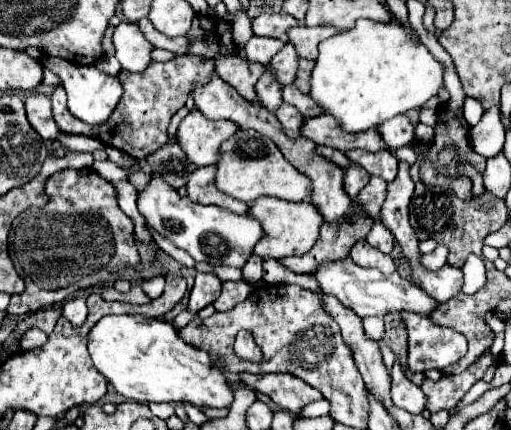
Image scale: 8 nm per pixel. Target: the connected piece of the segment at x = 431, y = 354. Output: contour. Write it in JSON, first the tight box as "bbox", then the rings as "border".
{"bbox":[401,313,467,373],"border":[[[401,313],[403,323],[407,327],[407,337],[409,337],[409,357],[407,357],[407,369],[417,373],[417,371],[427,371],[427,369],[445,369],[459,361],[467,353],[467,341],[461,333],[457,333],[451,327],[441,327],[435,325],[429,317],[419,317],[415,313]]]}

